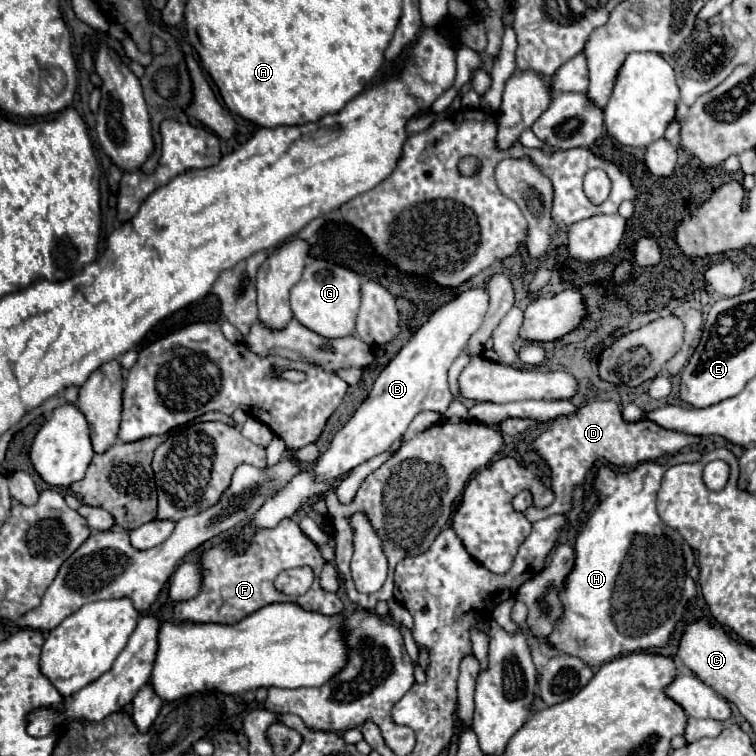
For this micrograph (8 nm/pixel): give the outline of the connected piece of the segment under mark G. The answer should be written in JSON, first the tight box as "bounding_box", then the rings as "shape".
{"bounding_box":[291,260,361,338],"shape":[[[309,260],[301,280],[291,288],[291,308],[295,320],[323,338],[343,338],[355,332],[355,320],[361,304],[361,278],[343,266]]]}

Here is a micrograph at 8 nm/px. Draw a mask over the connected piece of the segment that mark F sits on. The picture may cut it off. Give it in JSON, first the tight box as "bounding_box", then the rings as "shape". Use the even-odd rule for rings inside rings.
{"bounding_box":[173,518,343,624],"shape":[[[291,518],[283,520],[273,530],[257,532],[253,536],[249,548],[241,554],[233,552],[233,546],[215,544],[203,552],[201,560],[205,566],[205,582],[203,582],[201,594],[197,598],[181,602],[173,608],[173,620],[177,624],[185,624],[185,622],[237,624],[239,620],[257,612],[259,608],[263,608],[267,604],[277,604],[277,602],[295,602],[303,610],[319,612],[323,616],[343,614],[343,602],[337,598],[337,594],[327,594],[319,586],[319,574],[321,574],[321,568],[325,566],[325,560],[321,558],[319,548],[301,532],[299,524]],[[297,566],[309,566],[315,572],[315,582],[309,588],[309,592],[303,596],[277,594],[277,590],[273,588],[277,574],[287,570],[287,568],[297,568]]]}

